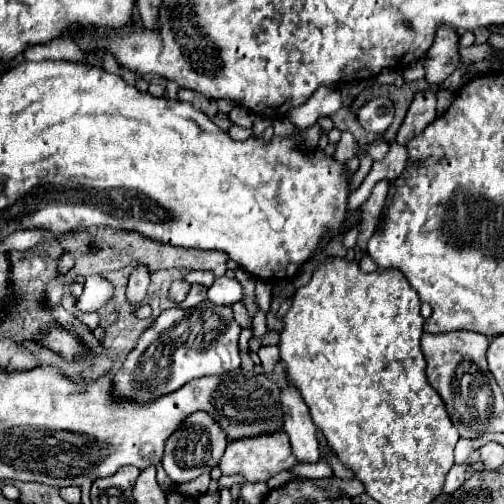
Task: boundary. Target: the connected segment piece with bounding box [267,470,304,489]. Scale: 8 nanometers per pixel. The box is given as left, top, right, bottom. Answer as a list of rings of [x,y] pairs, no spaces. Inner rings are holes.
[[[286,470],[270,478],[267,484],[270,489],[276,489],[276,488],[284,487],[288,483],[294,480],[302,481],[304,479],[298,478],[295,475],[293,475],[290,471]]]

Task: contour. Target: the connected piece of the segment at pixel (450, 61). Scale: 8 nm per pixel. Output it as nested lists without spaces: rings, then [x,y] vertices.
[[[438,29],[436,41],[422,63],[426,69],[424,79],[428,85],[442,85],[446,81],[446,77],[458,67],[458,37],[454,29]]]

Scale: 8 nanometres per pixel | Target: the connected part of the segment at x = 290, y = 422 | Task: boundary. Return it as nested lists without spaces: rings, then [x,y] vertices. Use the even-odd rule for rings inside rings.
[[[292,383],[290,387],[282,389],[282,411],[284,411],[284,431],[290,437],[292,453],[296,455],[298,463],[320,461],[316,425],[312,423],[306,403],[302,401],[298,389]]]

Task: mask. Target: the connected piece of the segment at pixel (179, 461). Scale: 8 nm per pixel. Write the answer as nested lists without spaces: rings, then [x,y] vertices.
[[[194,413],[190,415],[182,425],[180,429],[166,441],[166,449],[164,449],[164,459],[162,459],[162,465],[164,465],[164,471],[168,473],[168,477],[176,483],[176,485],[182,485],[182,483],[188,483],[196,477],[200,477],[202,473],[214,469],[218,465],[218,461],[222,459],[222,453],[226,451],[226,435],[220,431],[220,427],[216,425],[216,421],[212,421],[210,415],[206,413]]]

